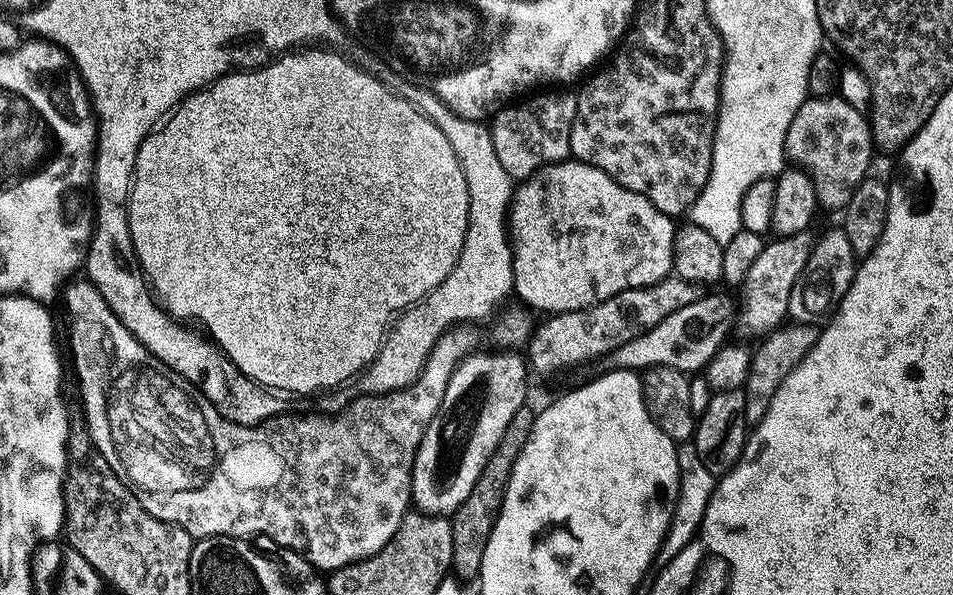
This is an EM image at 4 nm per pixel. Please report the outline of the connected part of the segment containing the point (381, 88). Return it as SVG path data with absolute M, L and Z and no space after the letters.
M304 46L304 47L301 47L301 48L300 48L300 49L299 49L299 50L288 50L288 51L285 51L285 52L284 52L284 53L283 53L283 54L280 54L280 55L277 55L277 56L276 56L276 57L275 57L275 58L272 58L272 59L269 59L269 60L272 60L272 61L270 61L270 62L269 62L269 64L268 64L268 65L266 65L266 64L267 64L267 63L265 63L265 64L264 64L264 65L263 65L263 66L252 66L252 67L249 67L249 68L248 68L248 69L247 69L247 70L233 70L233 71L230 71L230 72L226 72L226 73L224 73L224 75L222 75L222 76L217 76L217 77L216 77L216 79L215 79L215 80L213 80L213 81L212 81L212 83L211 83L211 84L209 84L209 85L207 85L207 86L205 86L205 87L203 87L203 88L201 88L201 89L199 89L199 90L197 90L197 91L195 91L195 92L193 92L193 93L191 93L191 94L189 94L189 95L187 95L187 96L185 96L185 97L184 97L184 99L183 99L183 100L181 100L181 101L180 101L180 103L179 103L179 104L177 104L177 105L176 105L176 107L175 107L175 108L173 108L173 109L172 109L172 111L171 111L171 113L170 113L170 115L169 115L169 116L168 116L168 117L167 117L167 119L165 119L165 120L164 120L164 121L163 121L163 123L161 123L161 124L160 124L160 125L159 125L159 127L157 127L157 128L156 128L156 129L155 129L155 130L153 130L153 131L151 131L151 132L149 132L149 133L148 133L148 135L147 135L147 136L145 136L145 138L144 138L144 141L143 141L143 142L142 142L142 143L141 143L141 144L140 144L140 149L139 149L139 150L138 150L138 154L137 154L137 155L136 155L136 161L135 161L135 162L134 162L134 166L133 166L133 167L132 167L132 186L131 186L131 188L129 188L129 190L128 190L128 202L127 202L127 205L128 205L128 236L129 236L129 237L130 237L130 239L132 239L132 249L133 249L133 250L134 250L134 254L135 254L135 255L136 255L136 263L137 263L137 264L139 264L139 265L140 265L140 270L141 270L141 273L142 273L142 275L143 275L143 277L144 277L144 279L145 279L145 281L146 281L146 283L147 283L147 285L148 285L148 287L149 287L149 289L151 289L151 291L152 291L152 292L153 292L153 293L155 293L155 295L156 295L156 296L157 296L157 297L158 297L158 303L159 303L159 305L160 305L160 307L161 307L161 308L163 308L163 309L164 309L164 311L165 311L165 312L167 312L167 313L168 313L168 315L169 315L169 316L171 316L171 317L173 317L173 318L175 318L175 319L176 319L176 320L177 320L177 321L180 321L180 322L192 322L192 321L188 321L188 320L197 320L197 322L198 322L198 323L200 323L200 324L201 324L201 326L200 326L200 325L199 325L199 327L200 327L200 328L201 328L201 329L203 329L203 331L204 331L204 332L205 332L205 333L207 333L207 335L208 335L208 336L209 336L209 337L210 337L210 339L211 339L211 341L212 341L212 343L213 343L213 344L215 344L215 345L216 345L216 347L217 347L217 348L219 348L219 349L220 349L220 351L221 351L221 352L223 352L223 353L224 353L224 355L225 355L225 357L226 357L226 358L227 358L227 360L229 360L229 361L230 361L230 362L234 362L234 366L238 366L238 370L239 370L239 371L240 371L240 372L241 372L241 373L242 373L242 374L246 374L246 375L247 375L247 376L248 376L248 377L249 377L249 378L250 378L250 379L252 379L252 380L253 380L253 381L254 381L254 383L255 383L255 384L262 384L262 385L264 385L264 387L265 387L265 388L270 388L270 389L273 389L273 390L275 390L275 391L276 391L276 392L277 392L277 393L280 393L280 394L285 394L285 393L284 393L284 392L293 392L293 394L294 394L294 395L296 395L296 396L308 396L308 395L310 395L310 394L311 394L311 392L324 392L324 391L326 391L326 390L327 390L327 388L336 388L336 387L338 387L338 386L339 386L339 384L344 384L344 383L346 383L346 382L347 382L347 380L348 380L348 379L350 379L350 378L351 378L351 376L353 376L353 378L356 378L356 377L359 377L359 376L360 376L360 375L361 375L361 373L363 373L363 371L364 371L364 369L365 369L365 368L367 368L367 367L368 367L368 365L369 365L369 364L371 364L371 362L372 362L372 359L373 359L373 358L375 358L375 356L377 356L377 354L379 354L379 353L380 353L380 343L382 343L382 341L383 341L383 340L384 340L384 338L385 338L385 335L386 335L386 333L387 333L387 331L388 331L388 329L389 329L389 327L390 327L390 325L391 325L391 323L392 323L392 321L393 321L393 319L394 319L394 317L395 317L395 316L396 316L396 315L397 315L397 314L399 314L399 313L401 313L401 312L403 312L403 311L404 311L404 309L406 309L406 308L408 308L408 307L409 307L409 306L411 306L411 305L412 305L412 304L417 304L417 303L418 303L418 302L419 302L419 301L420 301L420 300L422 300L422 299L424 299L424 297L425 297L425 296L427 296L427 295L428 295L428 293L429 293L429 292L432 292L432 291L434 291L434 289L436 289L436 287L437 287L437 286L439 286L439 284L441 284L441 283L442 283L442 281L443 281L443 280L444 280L444 279L445 279L445 278L446 278L446 274L450 274L450 270L451 270L451 269L452 269L452 267L453 267L453 266L454 266L454 265L455 265L455 264L456 264L456 260L457 260L457 258L459 258L459 256L460 256L460 253L461 253L461 252L463 252L463 250L464 250L464 239L465 239L465 238L466 238L466 234L467 234L467 233L468 233L468 187L467 187L467 186L466 186L466 178L465 178L465 177L464 177L464 175L463 175L463 174L462 174L462 166L458 166L458 158L457 158L457 157L456 157L456 155L455 155L455 154L454 154L454 150L450 150L450 142L446 142L446 134L442 134L442 130L438 130L438 126L434 126L434 122L430 122L430 118L426 118L426 117L425 117L425 116L424 116L424 115L422 115L422 113L421 113L421 112L420 112L420 111L418 111L418 110L417 110L417 109L416 109L416 107L415 107L415 106L413 106L413 105L412 105L412 104L411 104L411 103L410 103L410 102L406 102L406 101L405 101L405 100L403 100L403 99L402 99L402 97L400 97L400 93L399 93L399 91L396 91L396 90L393 90L393 89L392 89L392 92L391 92L391 90L390 90L390 89L388 89L388 88L387 88L387 86L386 86L386 85L384 85L384 84L383 84L383 82L382 82L382 81L380 81L380 80L379 80L379 78L378 78L378 77L376 77L376 76L371 76L371 74L370 74L370 73L368 73L368 72L363 72L363 70L362 70L362 69L360 69L360 68L359 68L359 66L358 66L358 65L356 65L356 64L351 64L351 62L350 62L350 61L348 61L348 60L347 60L347 58L346 58L346 57L344 57L344 56L339 56L339 54L338 54L338 53L336 53L336 52L331 52L331 50L330 50L330 49L328 49L328 48L316 48L316 47L320 47L320 46Z

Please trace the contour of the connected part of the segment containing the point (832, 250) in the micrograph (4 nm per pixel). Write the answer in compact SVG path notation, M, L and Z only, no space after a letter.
M836 226L830 229L821 240L819 237L813 243L810 258L806 258L806 266L802 266L802 274L798 274L794 290L790 290L788 316L795 323L817 326L831 320L846 290L850 290L852 279L856 277L857 267L858 258L854 250L850 250L850 242L846 239L843 227Z

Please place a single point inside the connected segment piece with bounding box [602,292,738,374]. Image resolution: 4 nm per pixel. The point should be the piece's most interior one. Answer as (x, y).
(686, 340)

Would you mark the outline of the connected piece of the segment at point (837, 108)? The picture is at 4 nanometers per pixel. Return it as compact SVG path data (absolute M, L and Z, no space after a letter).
M838 94L830 96L813 96L798 106L798 114L790 122L790 130L786 130L786 142L784 151L787 159L795 167L801 168L814 182L816 191L816 203L821 209L843 209L850 202L850 194L869 175L868 167L872 164L872 152L874 153L874 141L872 139L872 126L869 117L865 113L854 110L850 102L846 102Z

